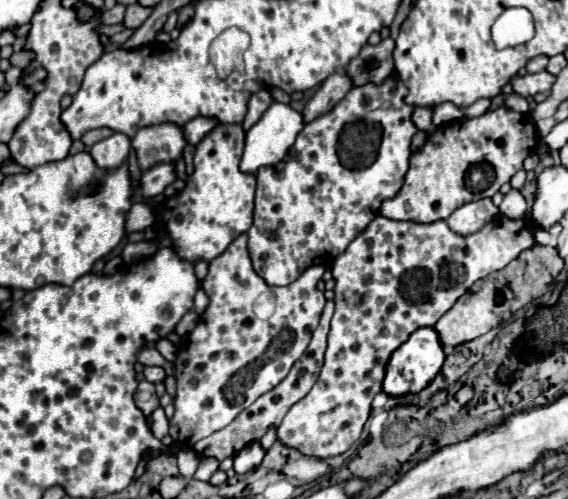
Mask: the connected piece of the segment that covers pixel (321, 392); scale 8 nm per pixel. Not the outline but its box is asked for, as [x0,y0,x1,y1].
[278,215,534,459]

